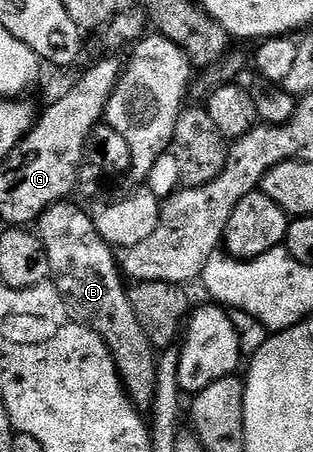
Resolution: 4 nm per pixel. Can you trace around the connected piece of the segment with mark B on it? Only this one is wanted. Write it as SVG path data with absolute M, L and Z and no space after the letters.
M74 202L52 204L50 208L35 221L35 231L40 236L43 246L47 250L47 262L51 262L49 275L52 283L56 284L61 297L69 305L69 311L82 324L86 324L109 347L111 358L115 362L118 374L121 375L121 385L129 395L129 401L136 404L138 409L152 409L157 385L158 353L152 342L147 338L143 326L139 326L139 318L135 318L135 310L131 306L129 288L122 273L118 257L112 244L108 244L99 234L97 221L92 215L88 216L79 205Z

